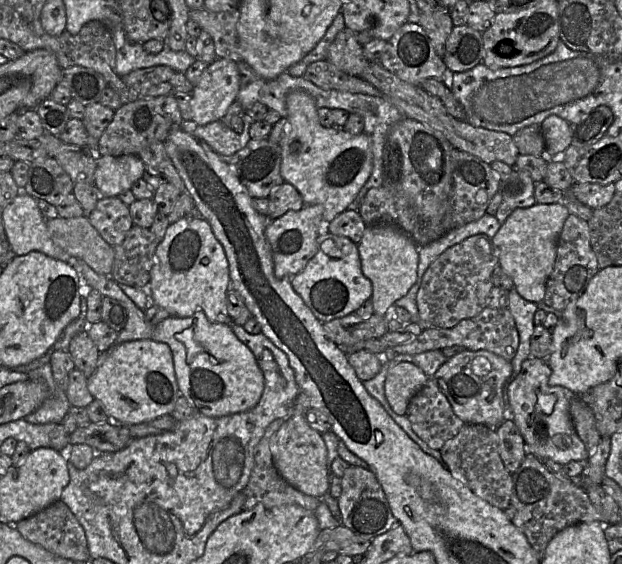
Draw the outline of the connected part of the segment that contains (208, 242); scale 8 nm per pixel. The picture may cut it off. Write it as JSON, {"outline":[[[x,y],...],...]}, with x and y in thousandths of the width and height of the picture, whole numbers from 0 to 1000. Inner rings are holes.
{"outline":[[[314,383],[307,388],[291,388],[277,395],[268,404],[264,422],[254,431],[248,450],[248,468],[243,477],[241,500],[238,511],[232,514],[236,528],[243,527],[244,541],[254,541],[273,555],[275,560],[299,564],[309,560],[317,551],[326,551],[338,571],[347,571],[349,560],[363,555],[363,521],[368,512],[368,468],[357,433],[346,420],[338,397],[325,385]]]}

